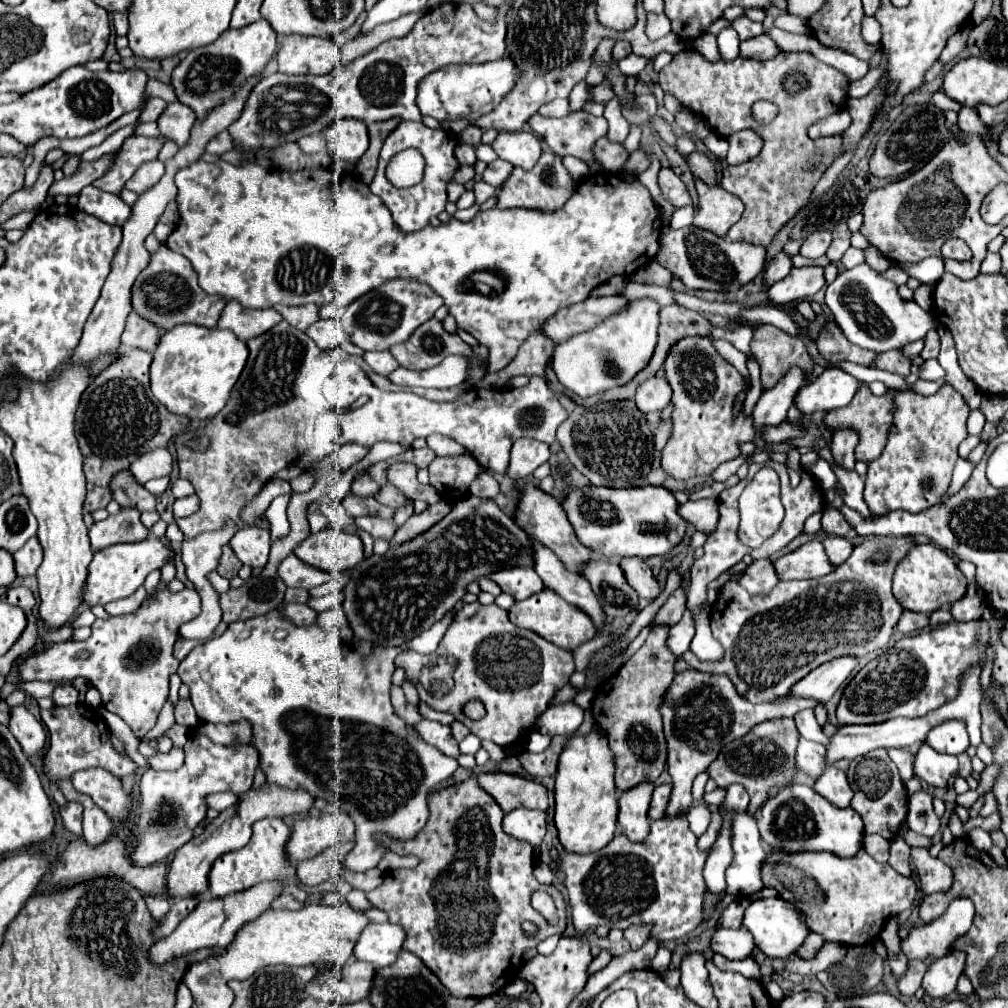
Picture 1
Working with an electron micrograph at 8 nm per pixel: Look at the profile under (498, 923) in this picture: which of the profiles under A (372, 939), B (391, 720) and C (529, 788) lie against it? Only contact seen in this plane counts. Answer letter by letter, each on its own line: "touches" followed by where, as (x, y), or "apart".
A: touches (403, 929)
B: touches (420, 829)
C: touches (489, 794)

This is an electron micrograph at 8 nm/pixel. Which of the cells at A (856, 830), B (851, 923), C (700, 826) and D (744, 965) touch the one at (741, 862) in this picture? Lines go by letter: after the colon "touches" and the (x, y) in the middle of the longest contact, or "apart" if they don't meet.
A: touches (759, 834)
B: touches (761, 870)
C: apart
D: apart

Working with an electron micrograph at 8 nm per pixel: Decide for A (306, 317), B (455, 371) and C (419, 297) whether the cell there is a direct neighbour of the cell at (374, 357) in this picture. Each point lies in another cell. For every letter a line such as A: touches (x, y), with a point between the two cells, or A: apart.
A: apart
B: touches (392, 371)
C: touches (376, 349)

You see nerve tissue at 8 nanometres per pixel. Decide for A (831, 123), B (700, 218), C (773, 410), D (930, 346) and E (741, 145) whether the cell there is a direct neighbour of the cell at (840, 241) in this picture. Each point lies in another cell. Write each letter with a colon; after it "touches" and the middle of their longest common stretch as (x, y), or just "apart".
A: apart
B: apart
C: apart
D: apart
E: apart

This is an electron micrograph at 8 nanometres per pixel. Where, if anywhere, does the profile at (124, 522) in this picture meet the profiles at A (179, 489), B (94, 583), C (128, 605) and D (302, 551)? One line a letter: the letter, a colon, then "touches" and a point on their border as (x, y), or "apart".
A: apart
B: touches (123, 542)
C: apart
D: apart

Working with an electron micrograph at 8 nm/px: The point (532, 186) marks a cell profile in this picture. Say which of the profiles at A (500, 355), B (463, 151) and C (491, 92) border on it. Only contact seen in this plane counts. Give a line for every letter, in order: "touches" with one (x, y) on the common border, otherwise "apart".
A: touches (539, 208)
B: apart
C: apart

